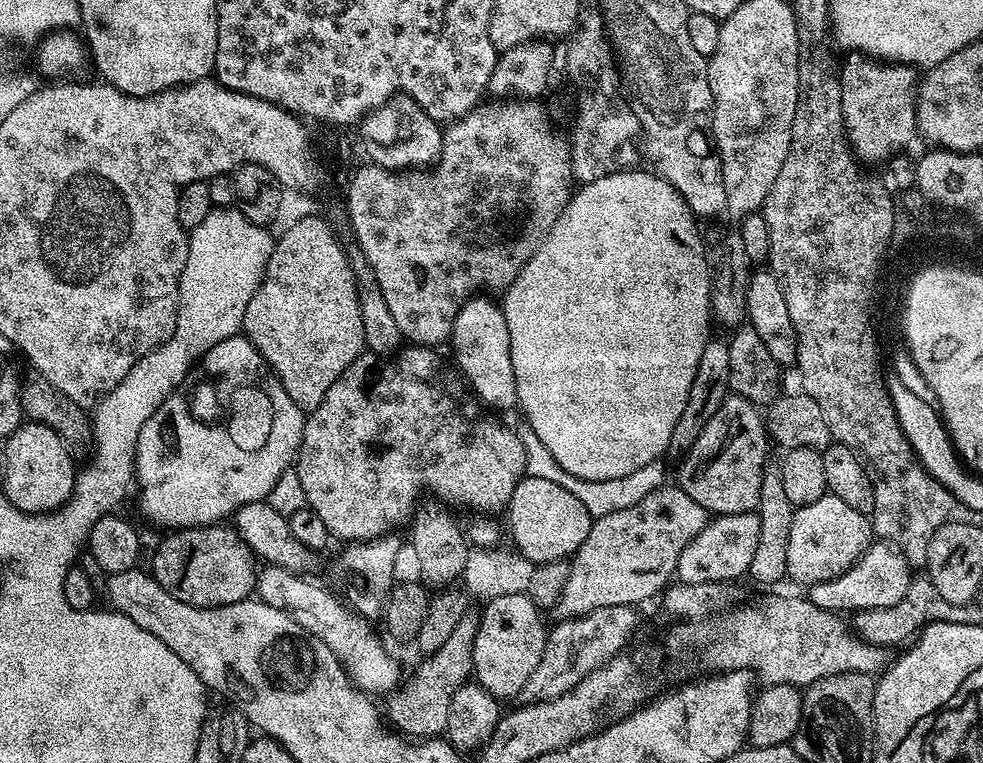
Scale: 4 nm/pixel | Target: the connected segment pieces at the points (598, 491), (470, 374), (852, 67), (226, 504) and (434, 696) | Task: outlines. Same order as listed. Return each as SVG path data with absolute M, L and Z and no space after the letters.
M526 420L521 421L520 425L515 425L514 430L520 436L520 441L526 450L526 474L532 477L547 478L560 486L564 486L566 490L570 490L570 494L574 494L586 506L586 510L593 518L614 514L614 510L626 510L626 506L634 506L634 502L646 498L646 494L650 494L650 490L658 490L666 483L666 476L664 476L665 461L663 459L650 462L646 466L642 466L625 476L615 476L613 480L579 480L558 466L556 461L554 461L553 454L546 449L542 440L538 438L533 427Z
M473 298L460 307L452 324L450 345L456 351L454 363L473 392L489 409L517 407L516 379L510 362L510 330L506 330L504 309L492 300Z
M849 53L846 58L844 69L838 72L840 82L839 119L842 121L843 135L853 153L865 165L880 164L883 160L885 162L891 161L897 151L897 149L895 150L896 144L908 144L912 139L917 139L918 136L916 98L914 95L914 85L918 80L918 76L915 76L917 73L911 67L895 62L881 62L879 59L869 58L859 53Z
M237 334L210 346L210 350L206 350L195 367L191 369L190 379L187 381L186 387L171 396L167 396L162 402L162 406L158 406L158 410L154 410L154 414L150 414L150 418L146 418L146 426L142 426L142 430L138 434L134 484L135 487L140 487L141 510L154 523L161 524L164 530L179 530L182 528L207 528L209 524L227 521L227 516L229 519L242 506L261 503L271 494L279 476L290 468L296 453L300 451L300 439L304 433L305 419L305 409L297 406L290 398L290 394L286 394L286 390L280 385L280 380L275 372L269 368L260 351L251 344L247 336Z
M462 622L454 626L454 634L446 640L438 651L425 655L420 669L416 672L408 688L403 687L391 697L387 719L397 724L401 733L412 738L436 738L447 729L447 714L451 700L459 688L469 683L472 671L472 647L476 638L477 625Z

